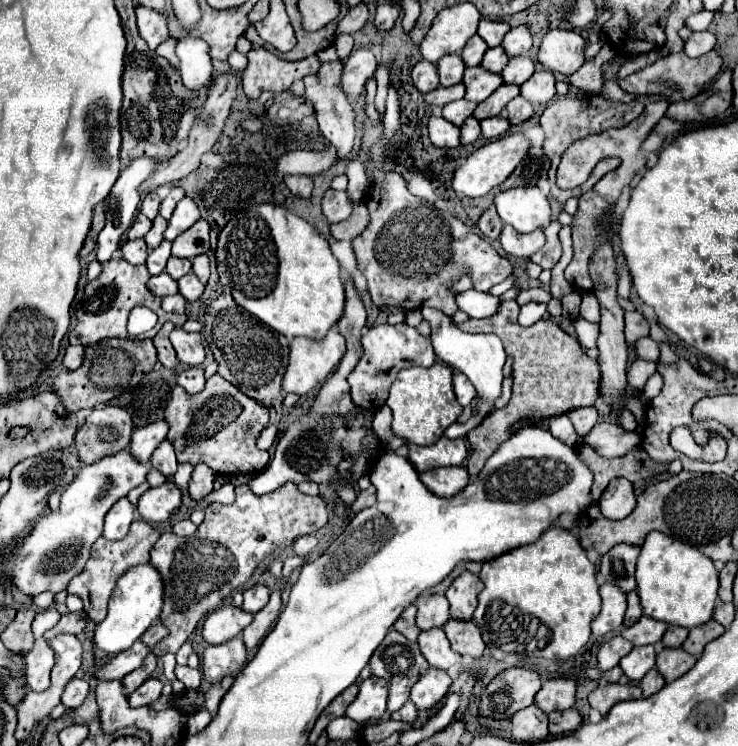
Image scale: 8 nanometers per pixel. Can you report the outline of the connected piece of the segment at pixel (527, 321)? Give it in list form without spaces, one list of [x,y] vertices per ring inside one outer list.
[[[529,302],[525,306],[521,306],[521,312],[519,312],[519,322],[523,326],[531,326],[535,324],[543,314],[547,312],[547,306],[545,304],[539,304],[539,302]]]

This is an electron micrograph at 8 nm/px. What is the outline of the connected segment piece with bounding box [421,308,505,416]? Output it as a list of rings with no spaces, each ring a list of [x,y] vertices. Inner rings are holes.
[[[423,308],[423,318],[431,324],[431,344],[435,348],[435,354],[453,370],[463,372],[475,386],[479,394],[477,412],[481,416],[487,416],[493,410],[495,398],[501,394],[501,382],[503,382],[503,364],[505,364],[505,350],[501,340],[495,334],[469,334],[455,326],[451,316],[437,308]]]

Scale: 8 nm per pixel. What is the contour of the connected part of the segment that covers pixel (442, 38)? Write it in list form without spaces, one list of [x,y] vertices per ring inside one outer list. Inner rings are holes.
[[[471,2],[443,8],[433,20],[433,26],[423,38],[423,42],[419,44],[421,56],[427,62],[437,64],[441,56],[459,52],[465,42],[477,32],[479,18],[481,14]]]

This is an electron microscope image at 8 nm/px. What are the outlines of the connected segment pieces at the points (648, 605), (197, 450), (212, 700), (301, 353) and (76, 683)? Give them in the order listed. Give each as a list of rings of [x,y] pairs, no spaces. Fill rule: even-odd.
[[[651,532],[641,546],[635,576],[637,594],[645,616],[683,628],[703,626],[711,620],[719,578],[713,562],[695,546],[689,546],[661,532]]]
[[[219,374],[207,378],[205,388],[199,394],[187,394],[181,386],[175,386],[171,390],[171,400],[165,408],[165,422],[169,424],[167,440],[175,446],[179,462],[207,462],[207,466],[211,466],[217,474],[223,476],[233,476],[237,472],[257,474],[269,462],[269,454],[255,446],[255,438],[269,422],[267,408],[259,406],[259,402],[255,402],[253,398],[247,398],[241,390],[237,390]],[[191,432],[215,434],[197,440]]]
[[[227,676],[227,678],[223,678],[223,682],[219,682],[219,686],[211,686],[205,694],[207,694],[207,698],[205,698],[205,702],[207,702],[207,710],[215,716],[217,714],[217,708],[219,708],[219,702],[223,700],[223,696],[227,694],[227,690],[233,686],[233,676]]]
[[[331,330],[331,334],[323,338],[323,342],[315,342],[311,338],[295,338],[291,342],[289,364],[283,376],[283,392],[293,392],[297,396],[311,392],[317,384],[325,382],[325,378],[337,368],[343,354],[345,354],[345,338],[337,330]]]
[[[73,678],[73,680],[67,684],[61,702],[63,702],[67,708],[79,708],[79,706],[85,702],[87,694],[89,694],[89,684],[87,684],[85,680]]]

